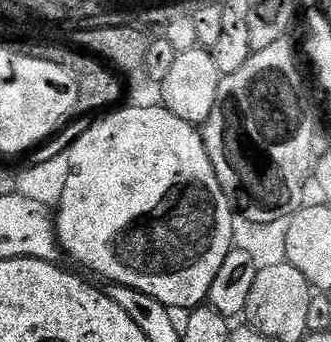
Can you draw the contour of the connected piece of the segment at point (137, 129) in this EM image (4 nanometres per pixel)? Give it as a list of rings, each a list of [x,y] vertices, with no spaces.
[[[130,104],[124,105],[122,108],[112,109],[110,112],[104,113],[102,117],[98,120],[100,122],[95,122],[79,139],[72,141],[69,146],[69,153],[66,155],[65,161],[71,168],[68,174],[68,179],[66,183],[58,191],[59,194],[59,210],[55,214],[55,230],[59,234],[59,244],[63,248],[64,255],[69,259],[72,258],[79,266],[84,266],[87,270],[92,270],[95,274],[100,274],[103,277],[102,281],[104,283],[116,282],[117,284],[125,284],[125,288],[137,288],[137,292],[145,292],[145,296],[153,296],[153,300],[161,300],[161,304],[171,307],[172,311],[180,312],[190,312],[197,306],[204,305],[210,299],[211,289],[213,288],[213,280],[217,280],[217,272],[221,272],[221,264],[225,264],[225,260],[229,256],[229,252],[236,245],[235,242],[235,218],[237,222],[237,214],[233,209],[233,203],[230,198],[228,198],[227,193],[221,188],[221,184],[217,180],[217,172],[213,168],[213,164],[209,160],[209,152],[205,148],[203,143],[203,135],[192,123],[181,120],[181,116],[173,116],[173,112],[169,112],[167,107],[154,106],[153,108],[137,108]]]

